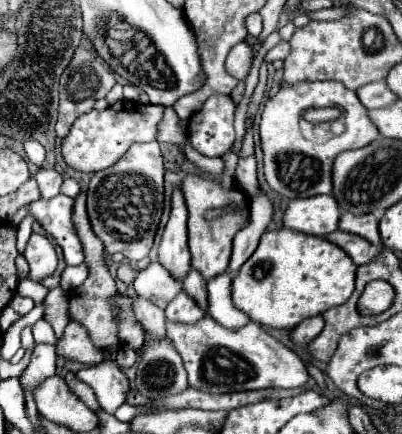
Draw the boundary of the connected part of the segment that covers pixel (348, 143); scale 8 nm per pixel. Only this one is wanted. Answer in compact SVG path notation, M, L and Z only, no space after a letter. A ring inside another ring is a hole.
M314 81L314 83L286 85L274 97L266 101L266 107L260 117L264 177L276 193L288 199L330 193L332 191L332 163L336 155L348 149L360 149L372 143L376 137L378 137L378 129L368 119L368 109L360 103L358 95L346 89L342 83ZM310 107L340 107L342 113L331 122L312 125L305 119L300 121L302 113Z

